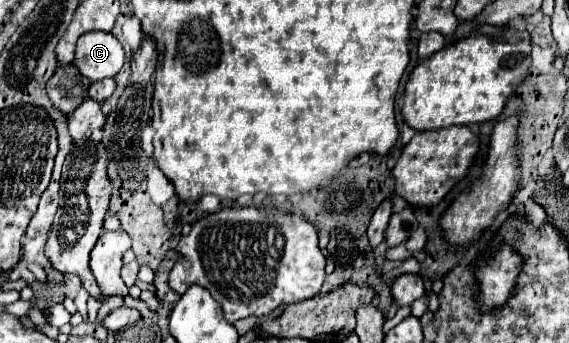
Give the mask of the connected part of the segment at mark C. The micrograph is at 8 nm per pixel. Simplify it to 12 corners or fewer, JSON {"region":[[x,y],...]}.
{"region":[[84,33],[74,65],[92,83],[116,77],[124,49],[112,33]]}

